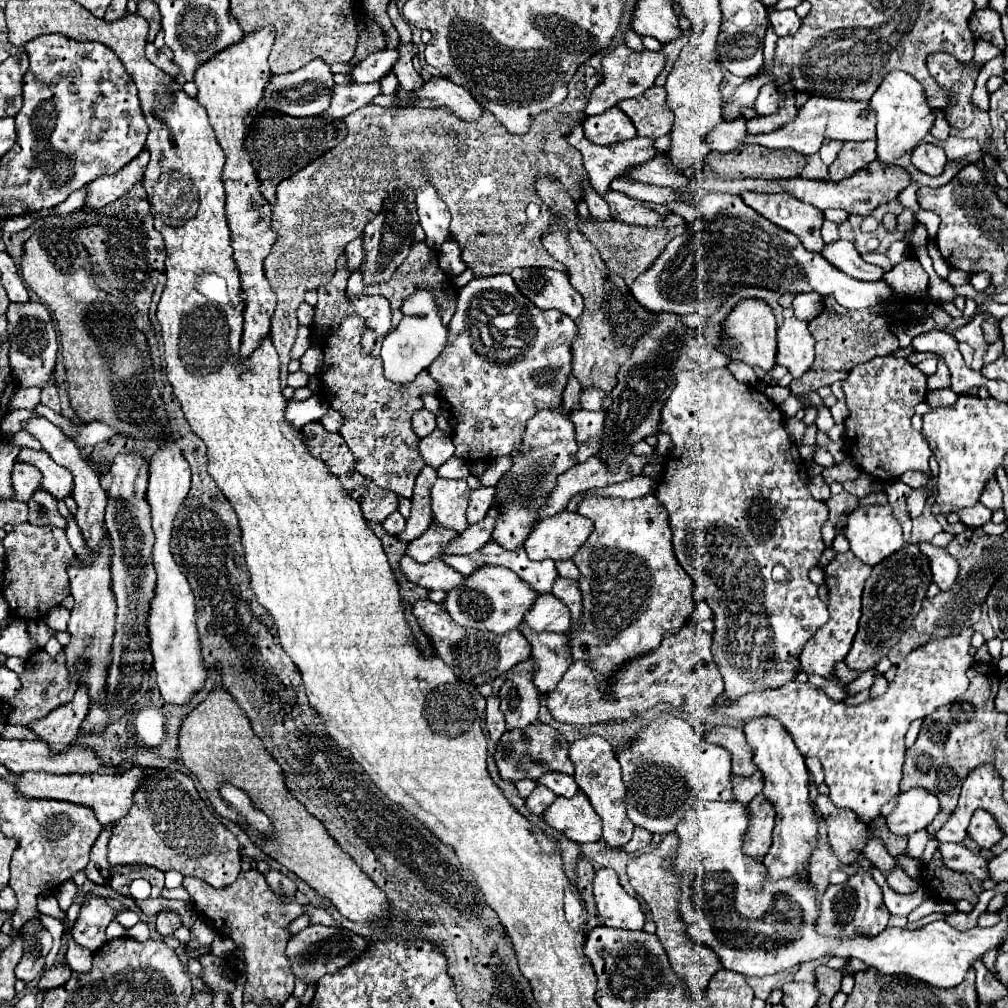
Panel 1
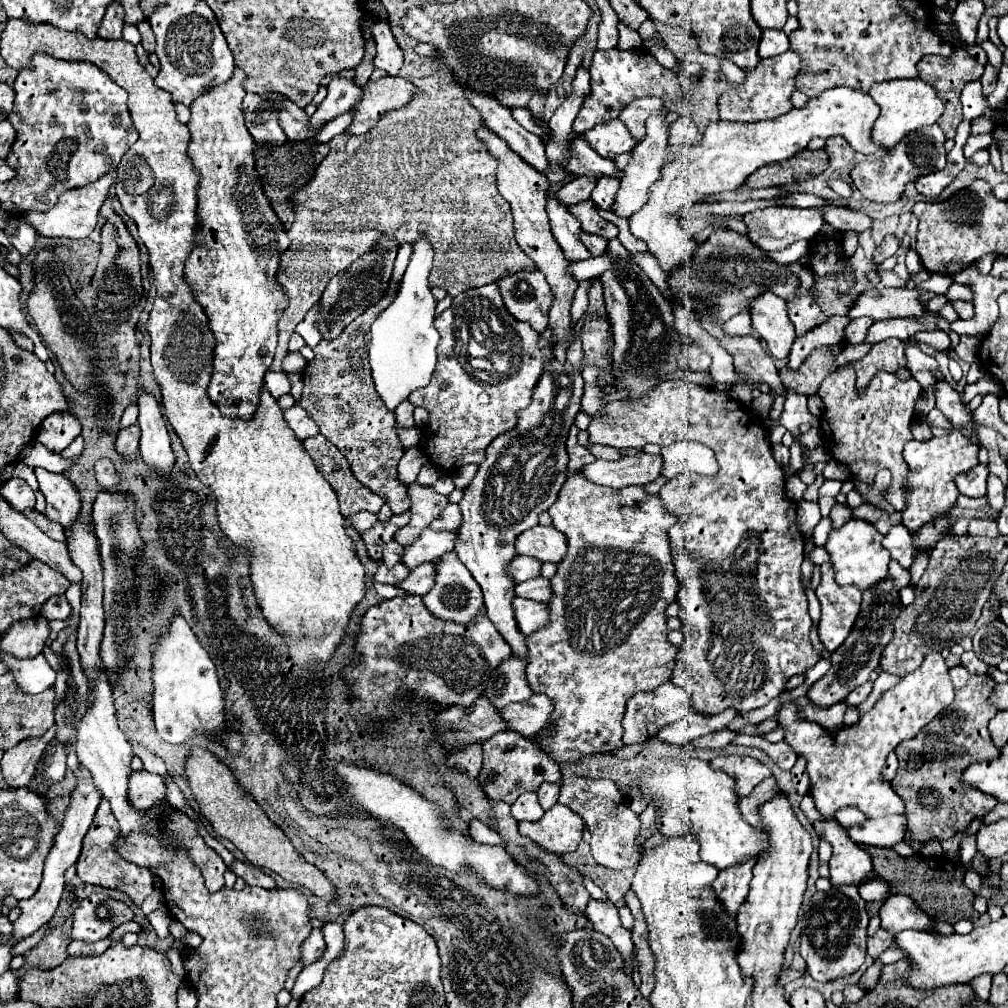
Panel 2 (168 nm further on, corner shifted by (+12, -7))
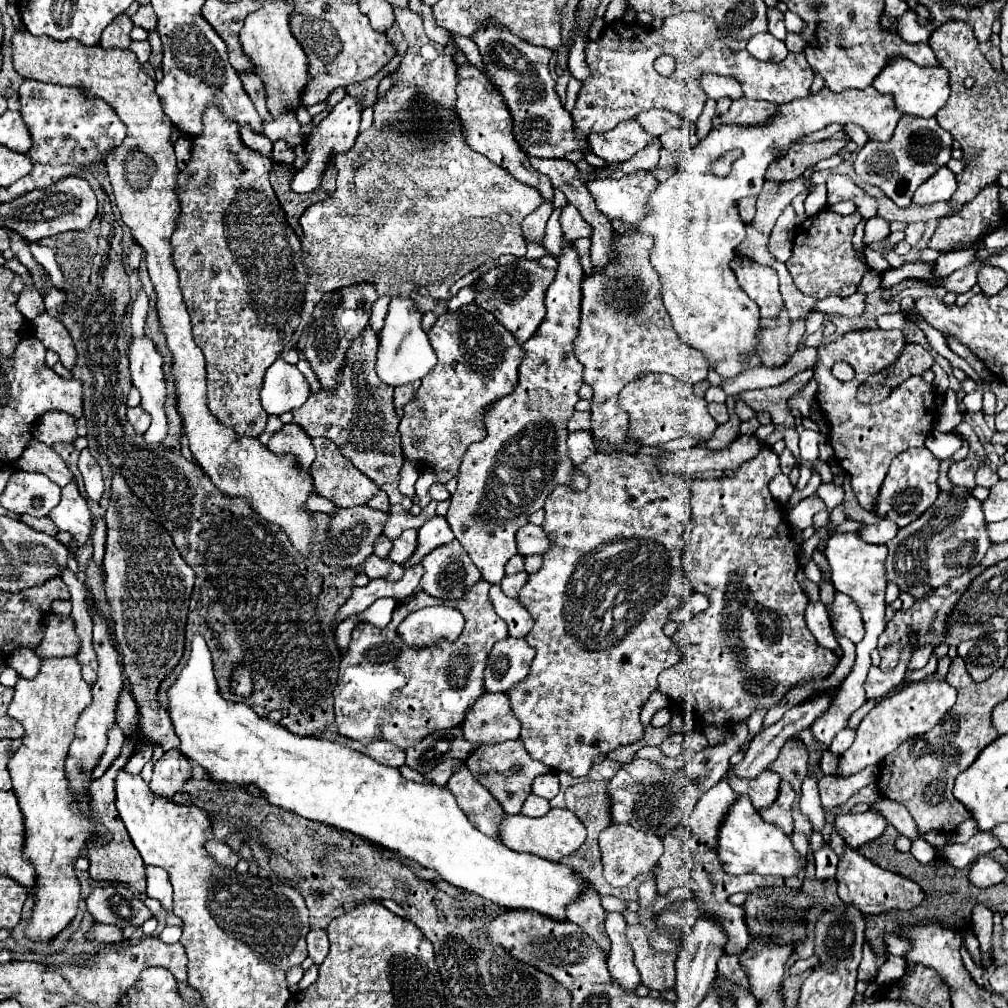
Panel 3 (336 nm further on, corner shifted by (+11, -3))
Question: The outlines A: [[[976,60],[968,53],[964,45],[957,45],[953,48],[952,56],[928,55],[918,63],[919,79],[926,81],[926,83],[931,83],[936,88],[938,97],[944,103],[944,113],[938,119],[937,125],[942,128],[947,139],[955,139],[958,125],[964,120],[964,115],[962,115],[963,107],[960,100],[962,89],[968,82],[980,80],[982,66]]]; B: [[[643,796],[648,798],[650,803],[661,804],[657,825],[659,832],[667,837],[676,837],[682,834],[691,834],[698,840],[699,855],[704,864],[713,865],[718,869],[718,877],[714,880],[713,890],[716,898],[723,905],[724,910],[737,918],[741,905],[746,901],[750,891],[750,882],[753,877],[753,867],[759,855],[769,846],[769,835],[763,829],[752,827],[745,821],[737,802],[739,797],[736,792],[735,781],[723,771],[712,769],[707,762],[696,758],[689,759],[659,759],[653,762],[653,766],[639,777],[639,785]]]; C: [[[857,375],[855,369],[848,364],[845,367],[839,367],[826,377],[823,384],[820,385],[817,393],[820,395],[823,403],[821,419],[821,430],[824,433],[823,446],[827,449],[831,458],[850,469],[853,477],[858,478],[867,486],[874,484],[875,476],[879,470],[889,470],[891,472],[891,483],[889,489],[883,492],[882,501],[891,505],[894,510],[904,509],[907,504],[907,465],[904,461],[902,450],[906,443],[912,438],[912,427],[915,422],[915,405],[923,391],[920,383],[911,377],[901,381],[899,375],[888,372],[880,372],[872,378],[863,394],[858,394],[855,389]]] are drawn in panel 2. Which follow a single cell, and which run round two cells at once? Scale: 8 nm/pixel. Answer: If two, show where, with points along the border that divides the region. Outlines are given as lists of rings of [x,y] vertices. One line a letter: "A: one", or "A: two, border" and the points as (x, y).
A: one
B: two, border (754, 861), (747, 859), (719, 871)
C: one

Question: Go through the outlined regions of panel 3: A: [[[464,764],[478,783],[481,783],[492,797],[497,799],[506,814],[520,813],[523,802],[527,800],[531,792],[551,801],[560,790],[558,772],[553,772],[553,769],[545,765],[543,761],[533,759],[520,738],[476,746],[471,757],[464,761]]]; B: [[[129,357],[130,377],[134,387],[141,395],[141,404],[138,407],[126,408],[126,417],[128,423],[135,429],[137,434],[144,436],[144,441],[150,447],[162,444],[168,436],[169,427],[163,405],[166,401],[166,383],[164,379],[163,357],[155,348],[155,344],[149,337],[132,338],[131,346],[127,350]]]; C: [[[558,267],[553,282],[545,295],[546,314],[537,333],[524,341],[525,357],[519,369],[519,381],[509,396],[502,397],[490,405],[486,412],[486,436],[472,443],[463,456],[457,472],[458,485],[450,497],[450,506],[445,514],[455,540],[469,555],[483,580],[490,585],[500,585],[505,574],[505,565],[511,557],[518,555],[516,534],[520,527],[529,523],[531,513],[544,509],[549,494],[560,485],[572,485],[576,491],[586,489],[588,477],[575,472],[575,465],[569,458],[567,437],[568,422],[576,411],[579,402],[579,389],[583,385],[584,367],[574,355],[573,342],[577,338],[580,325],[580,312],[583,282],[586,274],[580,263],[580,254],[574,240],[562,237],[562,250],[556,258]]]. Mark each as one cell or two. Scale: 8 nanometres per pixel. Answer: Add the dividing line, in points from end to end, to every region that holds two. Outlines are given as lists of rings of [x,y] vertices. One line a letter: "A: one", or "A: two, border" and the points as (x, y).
A: two, border (552, 772), (537, 776), (531, 783), (532, 791)
B: two, border (140, 405), (150, 416), (150, 423), (144, 435)
C: one

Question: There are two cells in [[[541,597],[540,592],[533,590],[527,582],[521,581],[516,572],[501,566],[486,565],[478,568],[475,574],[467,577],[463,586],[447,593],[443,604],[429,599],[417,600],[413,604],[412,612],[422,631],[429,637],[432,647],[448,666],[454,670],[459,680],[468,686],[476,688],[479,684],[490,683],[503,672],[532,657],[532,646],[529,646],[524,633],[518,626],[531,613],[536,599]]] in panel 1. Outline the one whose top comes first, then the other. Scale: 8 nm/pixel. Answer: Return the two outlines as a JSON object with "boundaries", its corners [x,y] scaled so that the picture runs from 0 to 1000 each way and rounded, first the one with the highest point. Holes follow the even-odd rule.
{"boundaries":[[[[482,561],[474,563],[471,569],[463,572],[459,581],[443,588],[439,596],[449,617],[461,623],[481,625],[488,629],[502,629],[511,625],[527,608],[536,587],[529,585],[523,577],[517,576],[512,567],[497,562]]],[[[426,594],[414,595],[409,607],[419,626],[426,632],[429,642],[444,661],[450,665],[455,675],[472,683],[475,679],[486,678],[499,667],[528,652],[528,641],[516,625],[506,625],[502,629],[488,629],[481,625],[472,625],[455,621],[449,617],[440,600]]]]}

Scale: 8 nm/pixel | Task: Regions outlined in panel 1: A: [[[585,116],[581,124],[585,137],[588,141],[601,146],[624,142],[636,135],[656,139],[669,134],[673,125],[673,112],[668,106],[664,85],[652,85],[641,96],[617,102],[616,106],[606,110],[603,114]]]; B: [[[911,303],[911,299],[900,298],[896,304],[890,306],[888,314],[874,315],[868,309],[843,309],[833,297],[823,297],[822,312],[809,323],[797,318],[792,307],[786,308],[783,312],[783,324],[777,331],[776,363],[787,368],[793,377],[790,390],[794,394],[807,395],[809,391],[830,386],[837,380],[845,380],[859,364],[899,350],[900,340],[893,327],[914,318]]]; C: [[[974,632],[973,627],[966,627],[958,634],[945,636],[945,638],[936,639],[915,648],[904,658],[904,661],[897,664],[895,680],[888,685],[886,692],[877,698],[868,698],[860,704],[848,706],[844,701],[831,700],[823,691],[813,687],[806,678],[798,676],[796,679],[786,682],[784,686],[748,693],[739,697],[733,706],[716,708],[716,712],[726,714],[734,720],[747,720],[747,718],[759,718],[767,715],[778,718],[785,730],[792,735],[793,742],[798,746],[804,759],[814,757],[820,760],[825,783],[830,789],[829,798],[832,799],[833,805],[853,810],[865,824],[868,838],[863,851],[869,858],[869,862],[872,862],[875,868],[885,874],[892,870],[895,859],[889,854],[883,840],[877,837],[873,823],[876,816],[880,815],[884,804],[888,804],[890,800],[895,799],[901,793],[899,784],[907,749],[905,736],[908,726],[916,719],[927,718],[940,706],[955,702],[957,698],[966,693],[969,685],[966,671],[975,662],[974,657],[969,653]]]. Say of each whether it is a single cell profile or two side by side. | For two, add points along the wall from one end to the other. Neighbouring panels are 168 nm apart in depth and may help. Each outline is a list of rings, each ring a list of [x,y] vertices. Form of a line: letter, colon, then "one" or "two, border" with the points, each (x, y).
A: two, border (615, 106), (633, 123), (637, 134)
B: two, border (809, 323), (808, 330), (814, 340), (814, 359), (811, 366), (800, 377), (793, 379)
C: one

